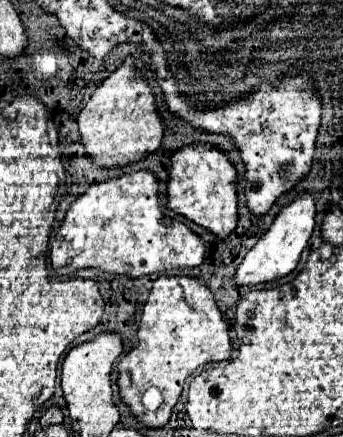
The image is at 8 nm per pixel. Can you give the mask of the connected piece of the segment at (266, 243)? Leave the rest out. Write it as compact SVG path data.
M304 191L300 193L294 201L290 201L288 205L284 205L274 223L270 225L270 229L258 239L258 243L246 253L244 261L240 263L234 281L236 285L258 285L258 283L268 283L274 281L278 277L288 275L290 271L296 269L300 255L314 231L314 215L316 215L316 203L312 193Z

